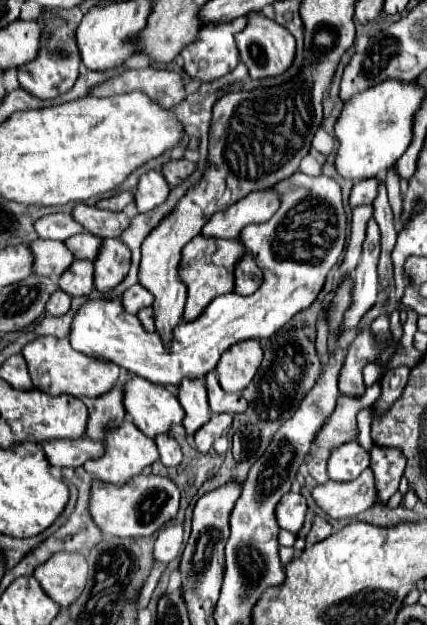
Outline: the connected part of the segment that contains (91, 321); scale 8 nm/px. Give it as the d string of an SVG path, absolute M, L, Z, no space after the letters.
M295 172L289 180L277 184L275 190L281 194L281 206L275 212L275 216L265 224L249 224L241 232L241 240L243 240L245 248L249 250L249 254L253 256L253 260L257 262L257 266L263 270L263 276L265 276L261 288L255 294L239 296L239 294L231 292L231 294L217 296L205 308L203 316L199 316L193 322L181 322L179 326L175 326L169 348L163 346L159 332L153 332L153 334L145 332L139 318L133 314L127 314L119 300L89 300L81 306L81 310L77 312L77 316L73 320L73 328L69 334L71 346L85 356L103 358L107 362L113 362L113 364L125 368L127 372L133 372L153 384L179 386L183 378L201 378L207 372L215 370L219 356L233 344L243 342L243 340L271 338L297 312L309 308L317 300L319 292L323 290L327 272L337 264L339 256L345 250L345 242L347 242L347 214L343 208L341 188L333 178L327 178L323 174L313 178L313 176Z

